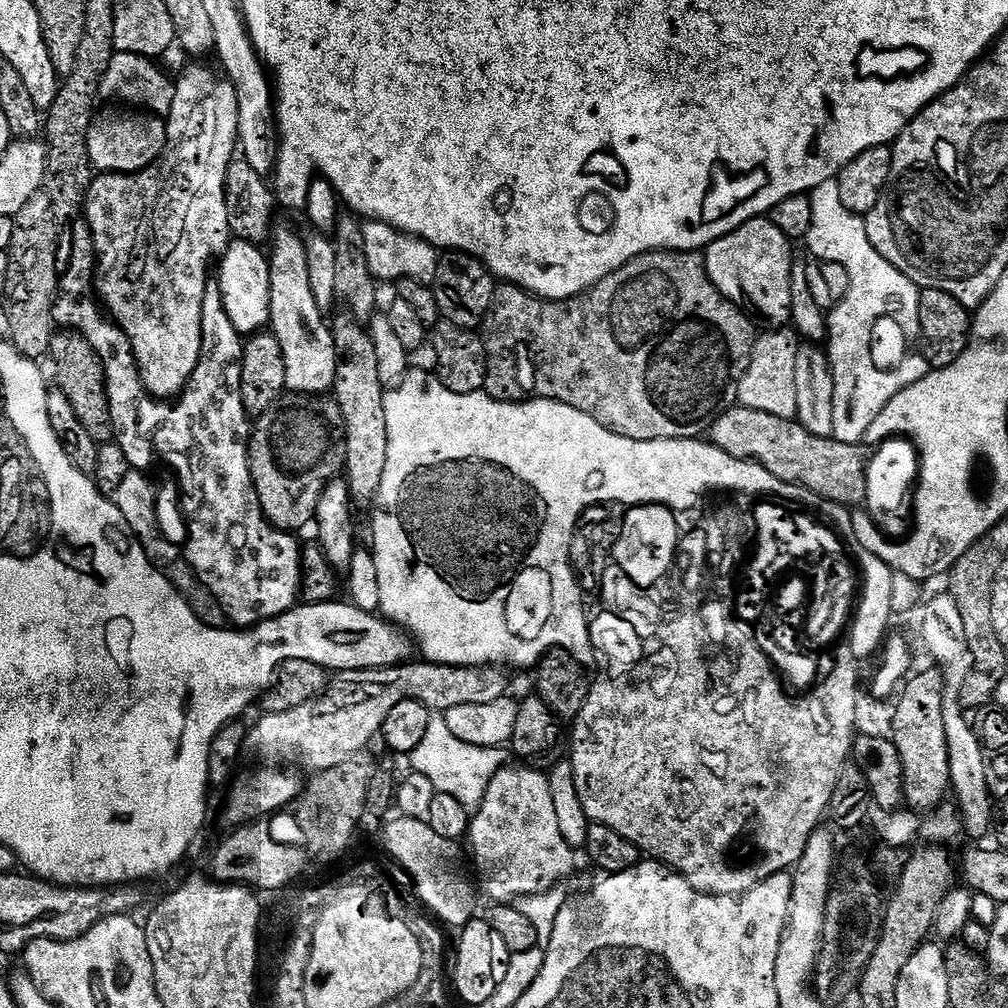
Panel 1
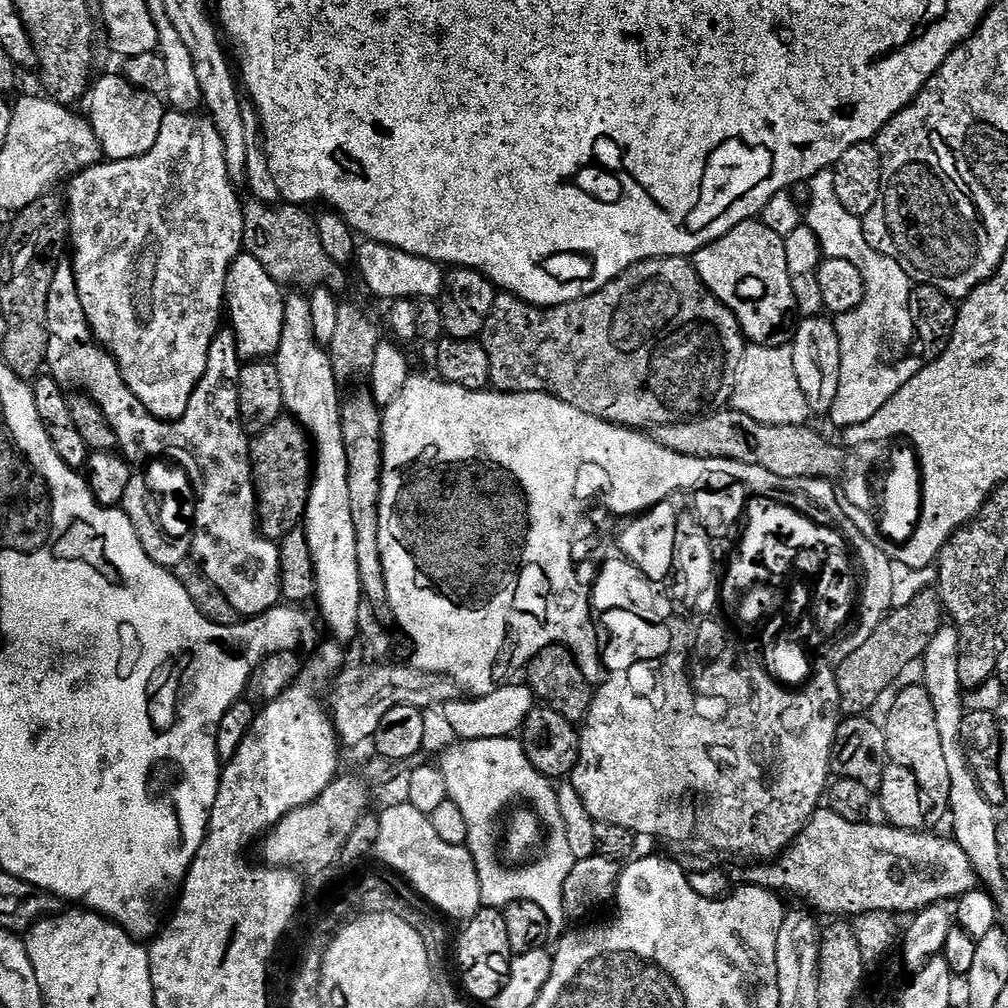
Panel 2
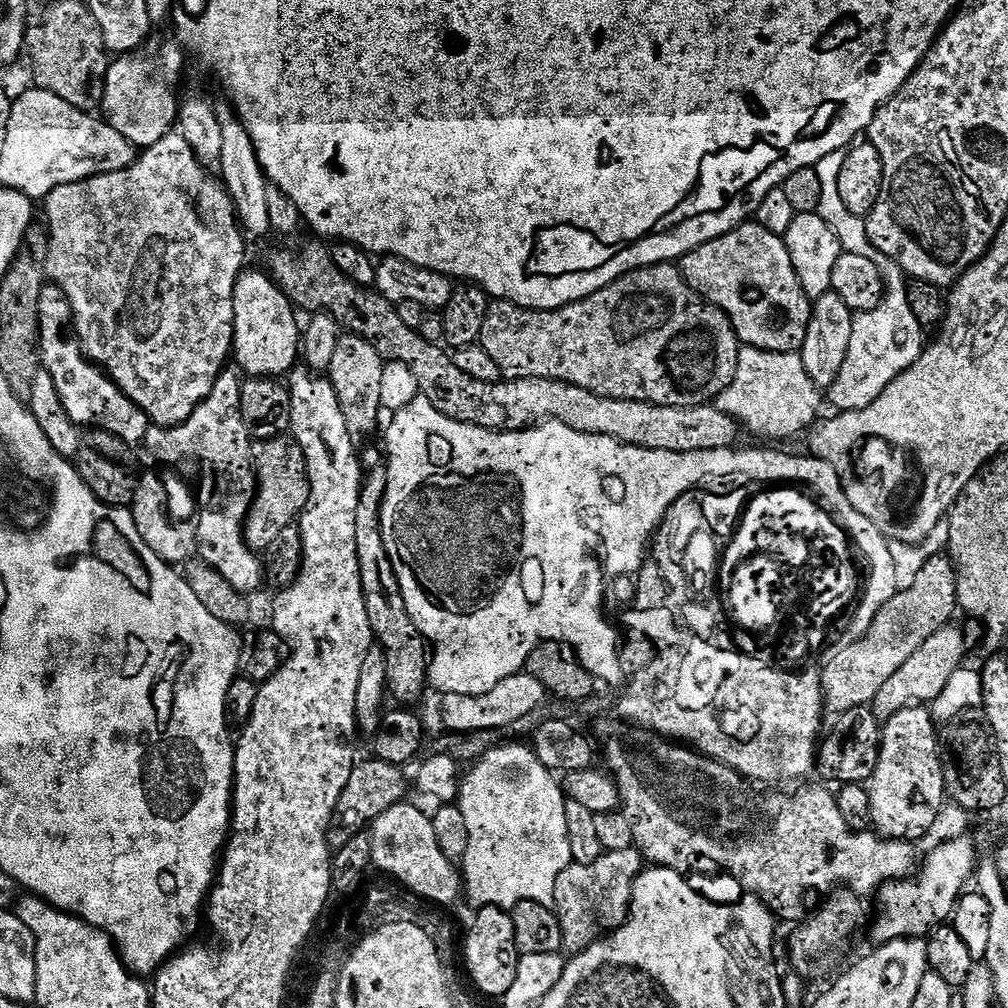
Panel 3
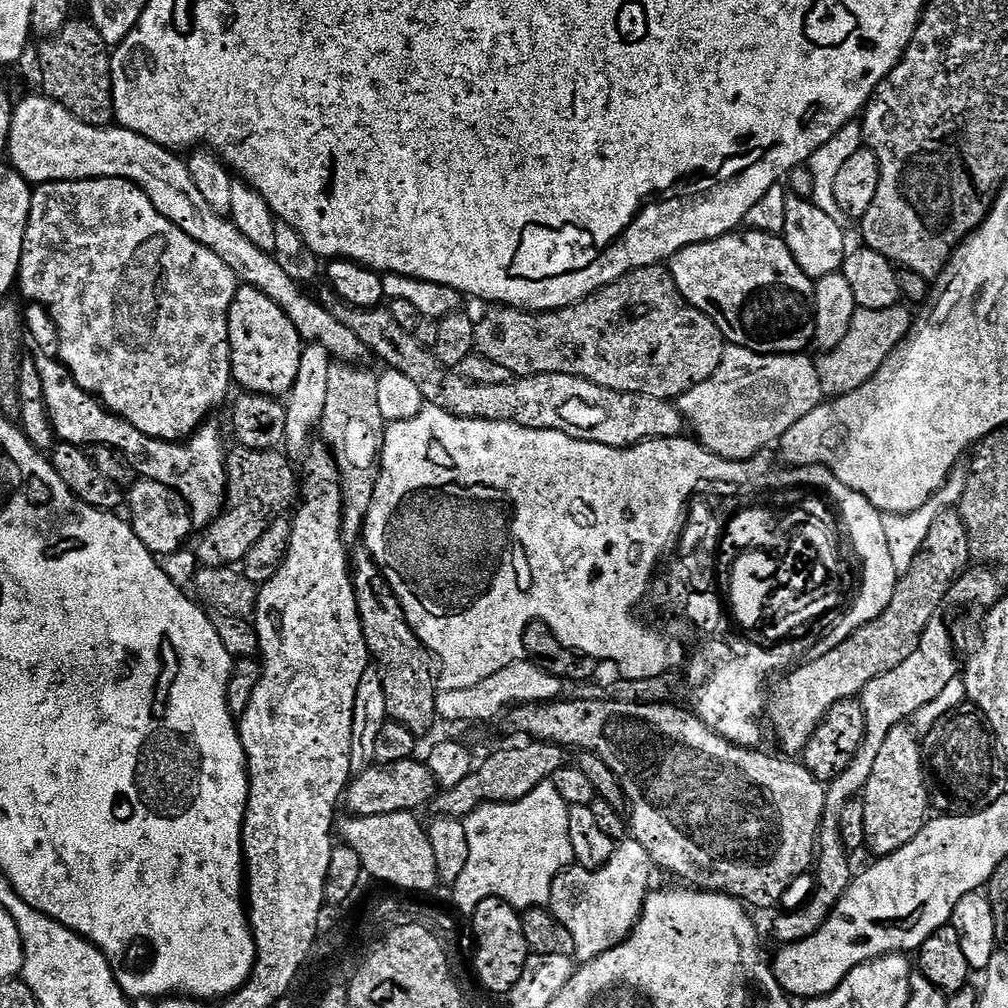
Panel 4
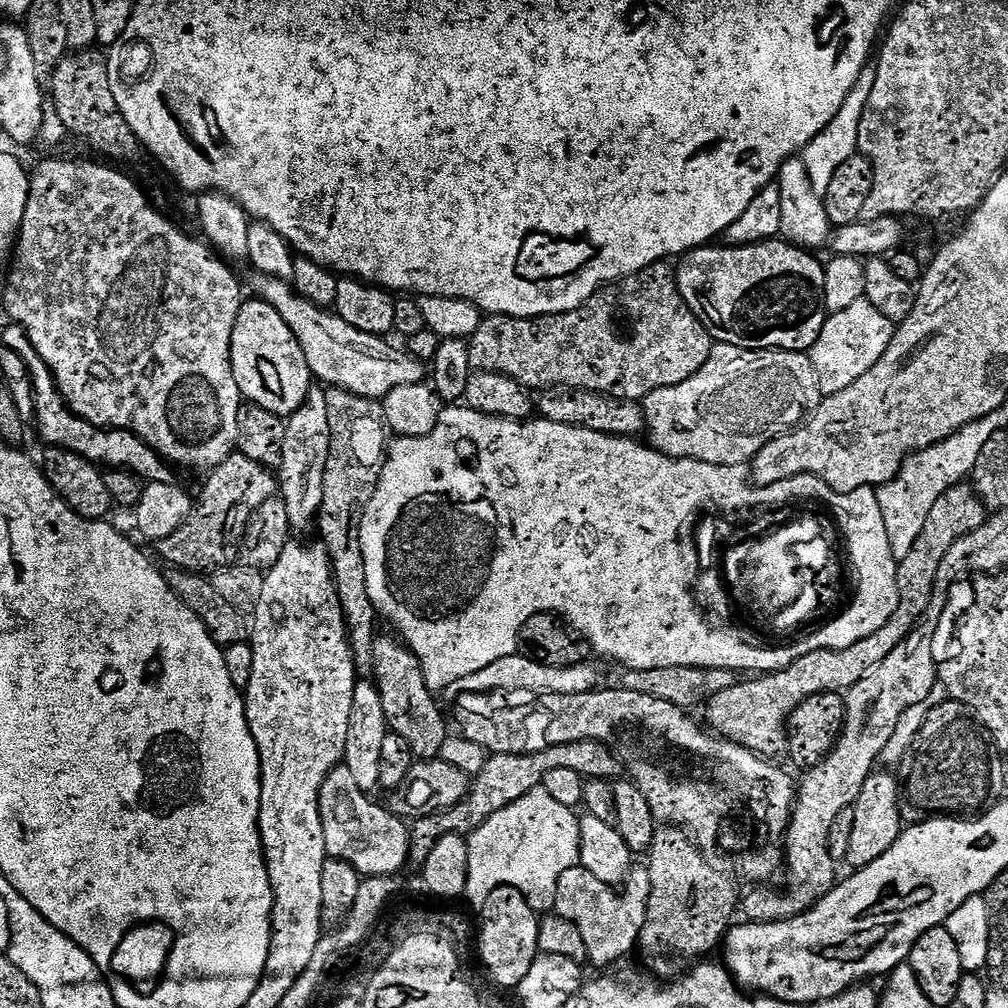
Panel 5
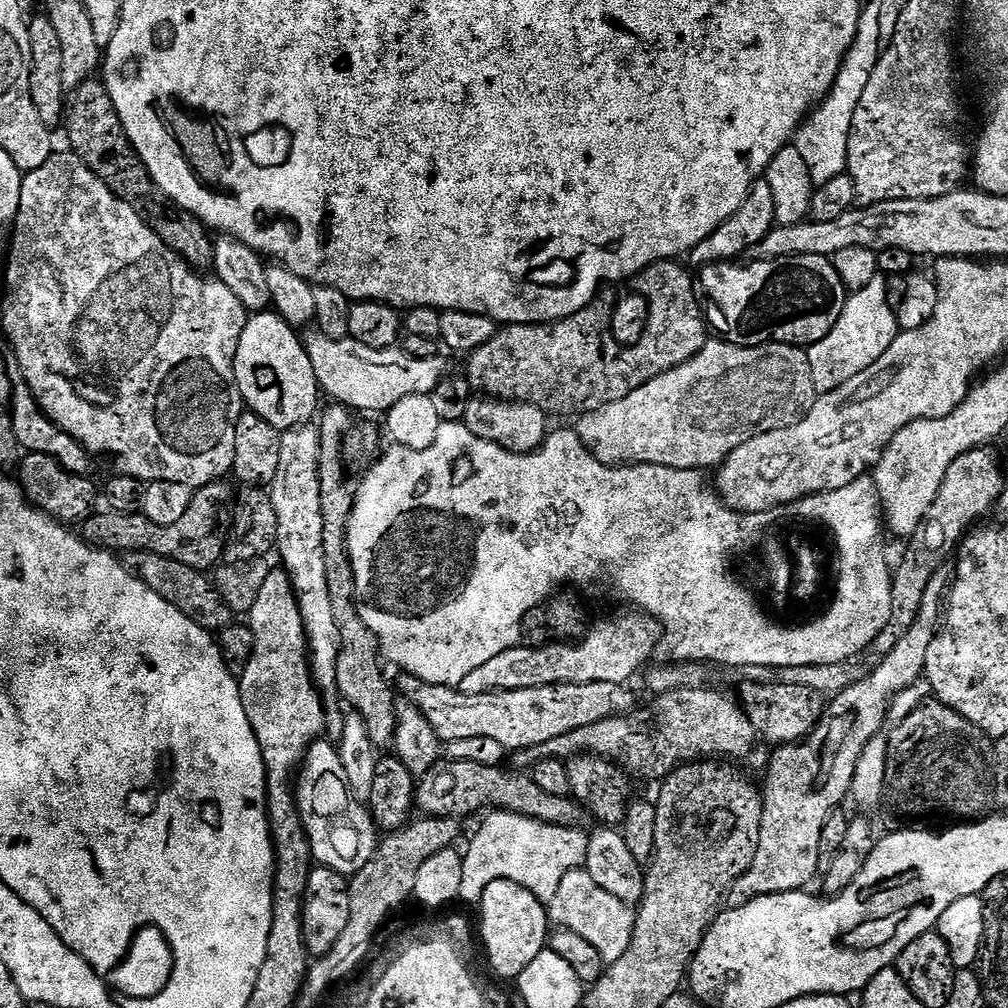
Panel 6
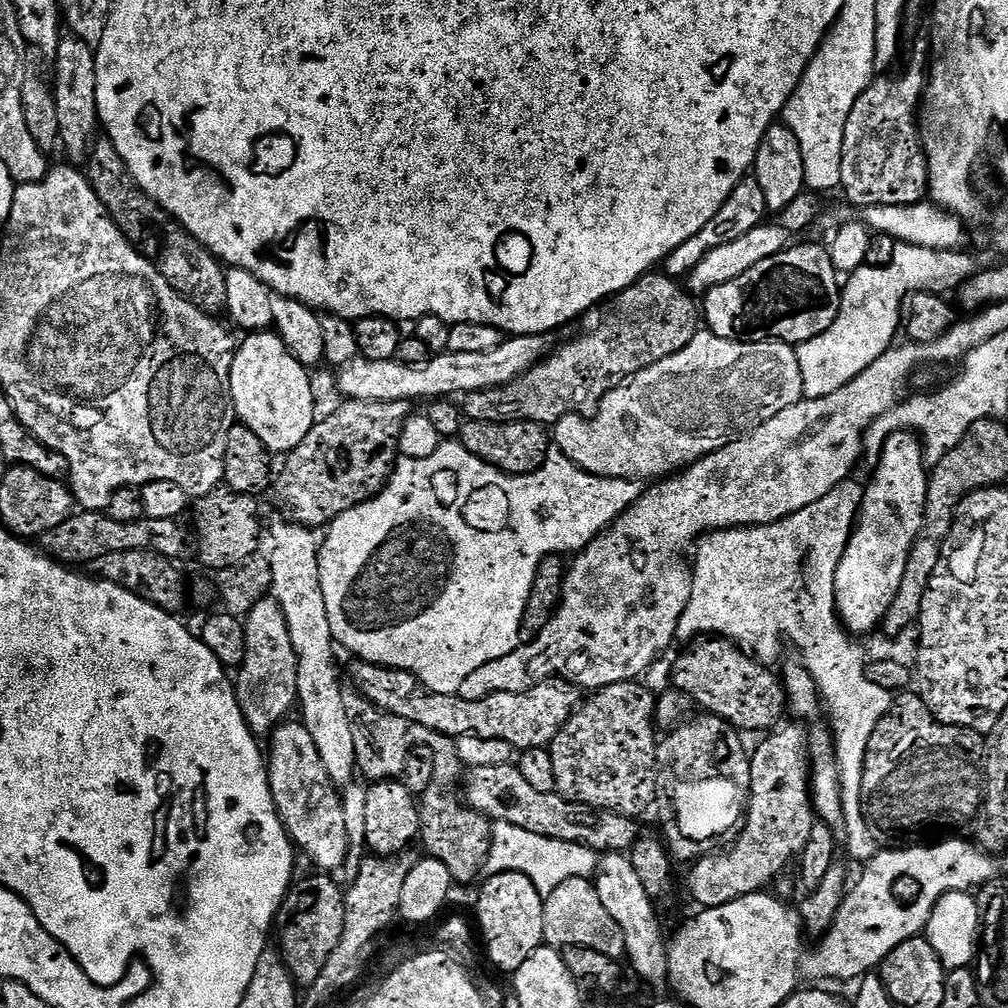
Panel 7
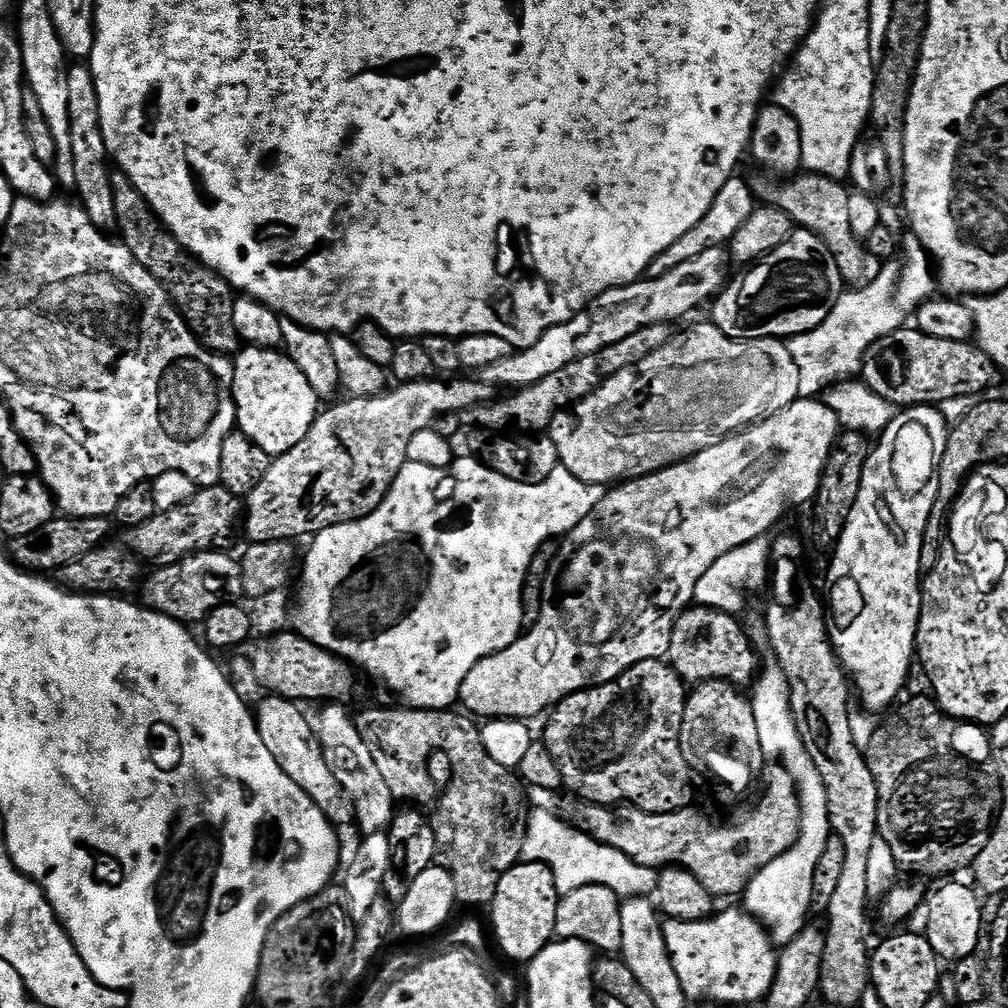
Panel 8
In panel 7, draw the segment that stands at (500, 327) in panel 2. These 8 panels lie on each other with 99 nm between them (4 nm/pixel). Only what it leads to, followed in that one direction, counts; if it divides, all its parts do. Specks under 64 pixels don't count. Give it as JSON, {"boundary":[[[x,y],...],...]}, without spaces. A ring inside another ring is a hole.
{"boundary":[[[667,274],[656,275],[640,277],[635,284],[615,297],[616,320],[598,325],[593,332],[578,337],[573,344],[562,345],[557,352],[555,349],[514,382],[490,390],[467,393],[462,400],[465,417],[480,422],[534,422],[545,426],[555,426],[567,416],[591,417],[599,409],[606,394],[627,384],[642,370],[662,362],[662,358],[678,354],[678,350],[685,348],[695,338],[702,324],[702,312],[698,307],[697,297],[679,279]]]}

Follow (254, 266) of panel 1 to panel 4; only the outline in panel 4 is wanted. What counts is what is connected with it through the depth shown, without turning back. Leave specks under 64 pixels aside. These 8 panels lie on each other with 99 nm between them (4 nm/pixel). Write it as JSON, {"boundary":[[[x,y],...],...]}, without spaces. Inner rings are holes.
{"boundary":[[[237,287],[228,311],[228,341],[232,351],[232,378],[241,389],[275,398],[287,397],[298,378],[302,341],[294,322],[262,290]]]}

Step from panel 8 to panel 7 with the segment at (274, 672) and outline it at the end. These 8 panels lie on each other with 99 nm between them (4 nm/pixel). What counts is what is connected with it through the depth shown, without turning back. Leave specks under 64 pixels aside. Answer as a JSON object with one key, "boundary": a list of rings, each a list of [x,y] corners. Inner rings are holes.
{"boundary":[[[353,659],[352,680],[355,691],[366,697],[376,708],[390,712],[398,718],[406,718],[410,722],[418,722],[418,726],[427,728],[429,732],[441,732],[443,736],[459,738],[462,736],[480,736],[482,739],[500,739],[510,743],[513,749],[548,748],[552,739],[566,726],[568,719],[576,713],[582,703],[582,692],[570,680],[553,678],[535,684],[528,692],[499,692],[490,694],[481,700],[467,700],[458,694],[434,694],[425,688],[421,680],[406,670],[383,668],[380,664],[370,664],[367,660]]]}

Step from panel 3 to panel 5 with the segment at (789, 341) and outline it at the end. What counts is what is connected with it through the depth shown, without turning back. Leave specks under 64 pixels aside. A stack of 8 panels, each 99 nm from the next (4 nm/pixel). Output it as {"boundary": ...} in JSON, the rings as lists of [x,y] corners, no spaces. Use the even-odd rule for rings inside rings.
{"boundary":[[[779,239],[767,241],[763,244],[749,244],[746,248],[729,248],[719,246],[701,246],[685,252],[675,269],[676,285],[690,310],[700,319],[701,324],[708,329],[713,341],[738,346],[739,348],[749,348],[755,352],[765,350],[779,350],[781,352],[808,352],[818,342],[818,334],[822,326],[827,322],[830,315],[827,306],[824,304],[824,264],[816,261],[811,251],[801,250],[787,242],[781,242]]]}

